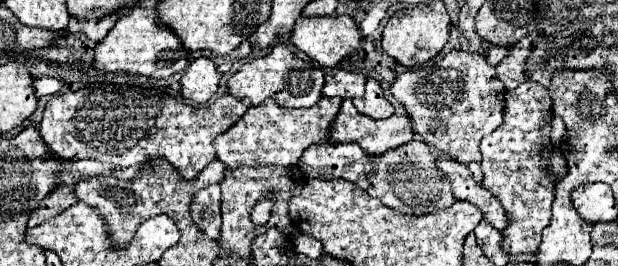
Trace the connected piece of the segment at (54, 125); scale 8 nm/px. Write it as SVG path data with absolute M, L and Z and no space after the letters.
M91 84L77 92L53 96L45 106L39 134L49 148L49 154L53 154L53 158L59 160L93 158L93 160L109 162L111 166L135 166L157 156L171 162L185 180L193 180L209 162L215 160L215 148L211 146L215 136L229 130L247 112L249 106L251 106L249 100L233 98L231 94L217 98L209 106L189 106L177 102L165 92L157 92L149 88L145 90L145 88L117 86L115 90L111 88L111 92L105 94L105 84Z

